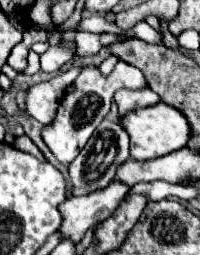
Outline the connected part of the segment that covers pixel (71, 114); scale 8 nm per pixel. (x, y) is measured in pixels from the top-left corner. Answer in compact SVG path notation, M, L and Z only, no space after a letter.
M119 60L115 64L113 72L107 74L107 76L101 74L99 66L93 66L93 64L91 66L81 66L81 72L73 82L73 90L63 96L63 100L57 108L55 120L49 126L45 126L45 130L43 130L45 144L51 148L51 152L57 156L57 160L61 164L69 164L83 150L83 146L87 144L87 140L95 132L97 124L109 114L113 94L121 88L143 90L143 88L147 88L147 80L145 80L145 76L139 68L135 68L135 66L131 66L123 60Z

